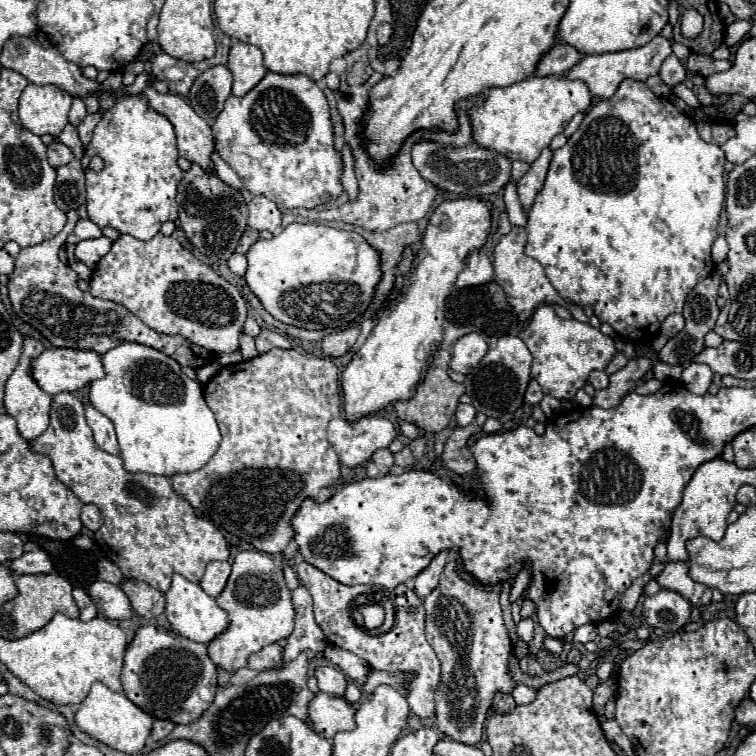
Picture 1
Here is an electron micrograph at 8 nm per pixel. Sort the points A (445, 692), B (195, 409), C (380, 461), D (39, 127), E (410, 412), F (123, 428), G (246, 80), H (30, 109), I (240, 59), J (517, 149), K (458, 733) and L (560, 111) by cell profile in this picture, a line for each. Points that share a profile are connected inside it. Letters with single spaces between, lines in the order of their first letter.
A K
B F
C
D H
E
G I
J L

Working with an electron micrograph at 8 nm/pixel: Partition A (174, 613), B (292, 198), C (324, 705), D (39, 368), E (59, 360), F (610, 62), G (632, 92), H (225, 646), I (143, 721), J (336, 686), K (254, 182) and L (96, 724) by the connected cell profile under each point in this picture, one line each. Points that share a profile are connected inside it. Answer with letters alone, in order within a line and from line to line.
A
B K
C
D E
F
G
H
I L
J

